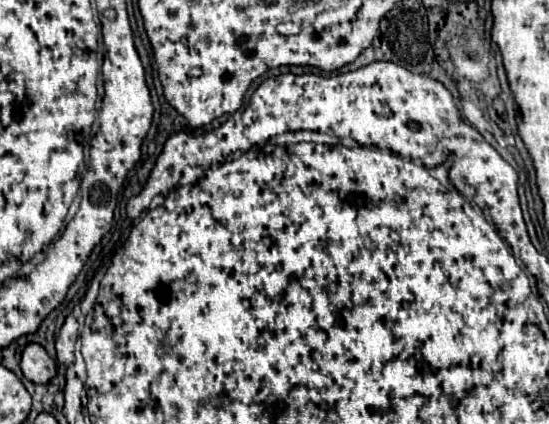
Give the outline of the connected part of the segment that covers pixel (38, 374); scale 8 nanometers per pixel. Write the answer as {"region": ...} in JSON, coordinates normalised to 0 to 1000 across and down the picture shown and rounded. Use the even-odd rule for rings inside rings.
{"region":[[[49,811],[38,844],[38,873],[60,906],[86,906],[100,887],[104,858],[75,811]]]}

